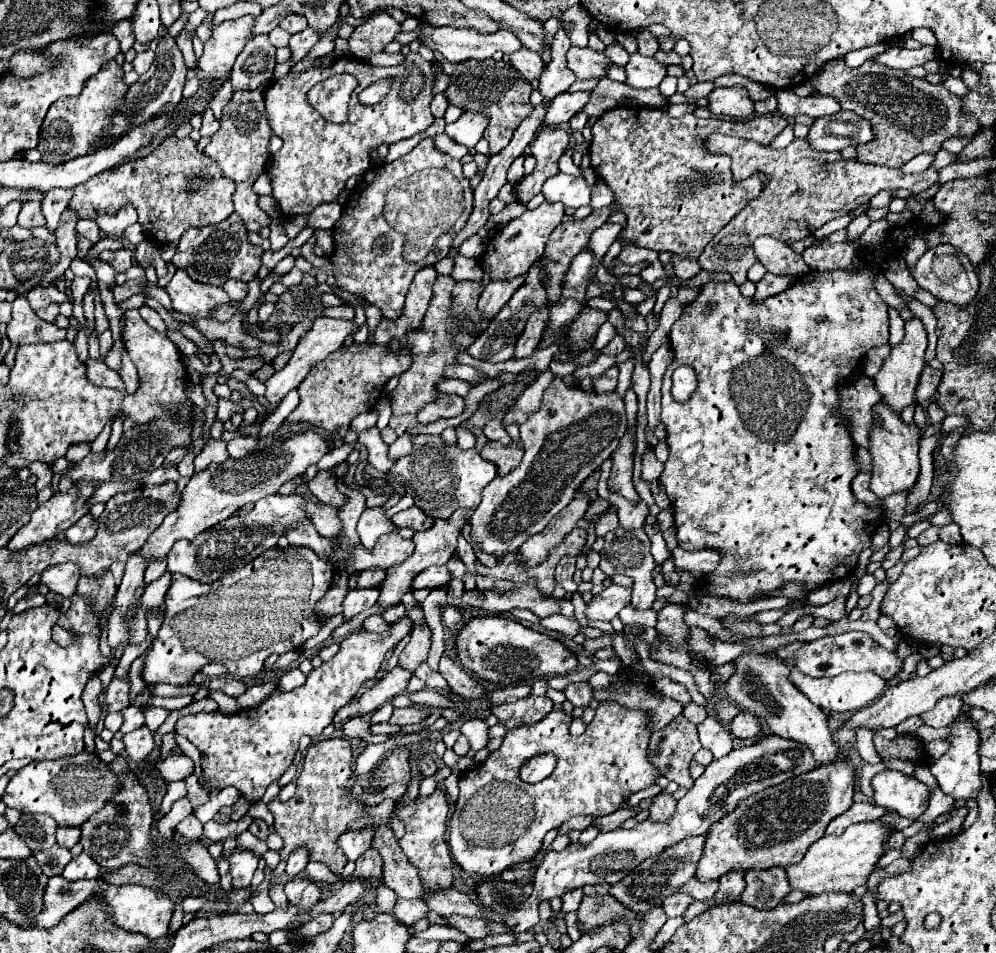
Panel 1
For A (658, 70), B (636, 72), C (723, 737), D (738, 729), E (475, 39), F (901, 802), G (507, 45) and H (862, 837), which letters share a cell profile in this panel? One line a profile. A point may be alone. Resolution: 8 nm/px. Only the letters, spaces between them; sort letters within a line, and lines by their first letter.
A B
C
D
E G
F
H

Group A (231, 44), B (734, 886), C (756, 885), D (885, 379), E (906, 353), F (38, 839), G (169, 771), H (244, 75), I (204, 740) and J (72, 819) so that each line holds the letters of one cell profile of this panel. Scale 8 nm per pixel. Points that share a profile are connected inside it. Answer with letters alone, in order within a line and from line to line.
A
B
C
D E
F
G
H
I
J

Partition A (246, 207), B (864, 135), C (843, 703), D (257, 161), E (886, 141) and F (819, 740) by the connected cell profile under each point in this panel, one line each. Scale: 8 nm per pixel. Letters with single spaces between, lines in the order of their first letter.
A D
B
C
E
F

